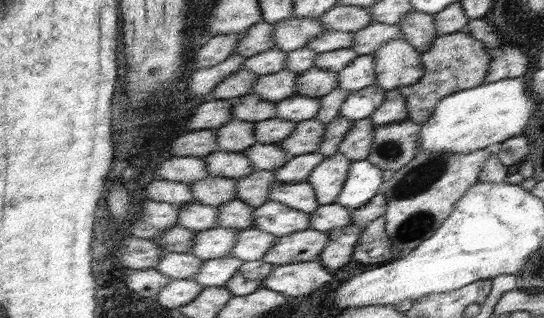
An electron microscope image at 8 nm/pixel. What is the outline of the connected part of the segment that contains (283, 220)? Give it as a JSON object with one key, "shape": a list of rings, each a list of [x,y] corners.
{"shape":[[[267,201],[254,209],[254,224],[260,231],[272,233],[277,239],[310,229],[311,217],[278,201]]]}

